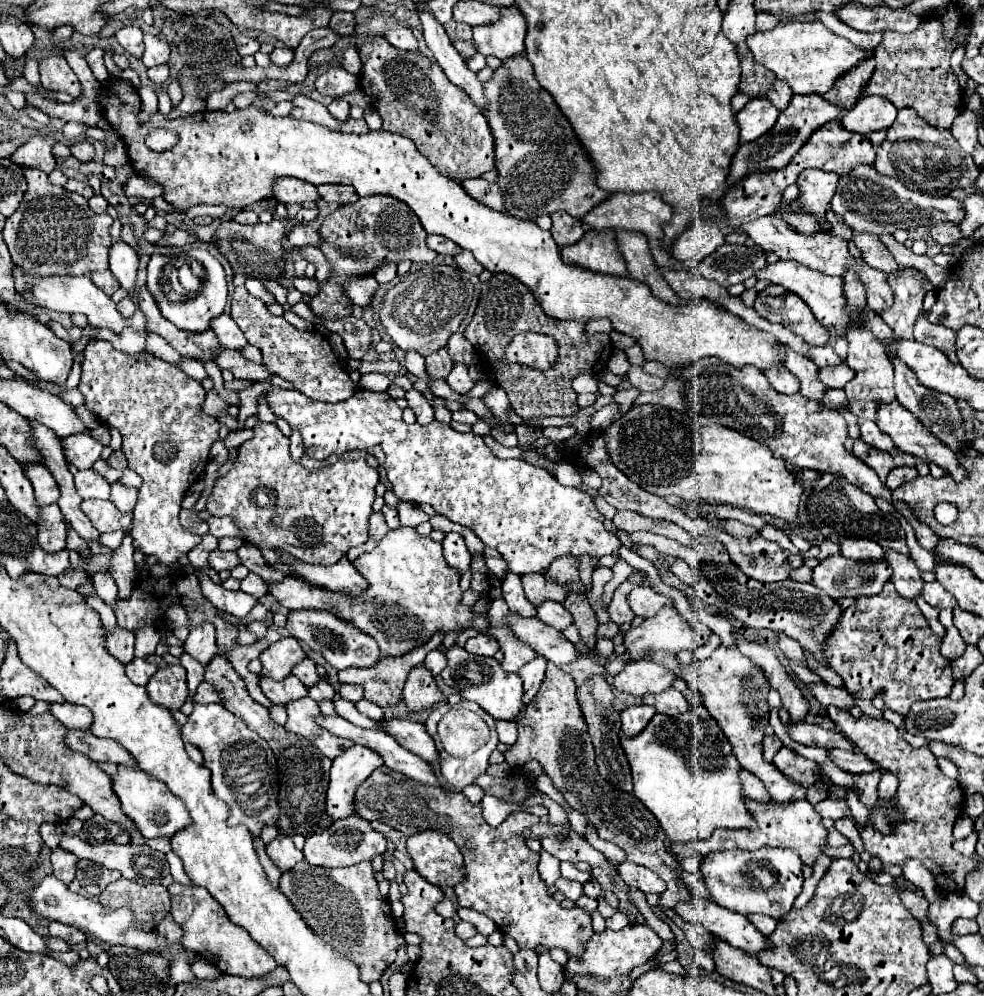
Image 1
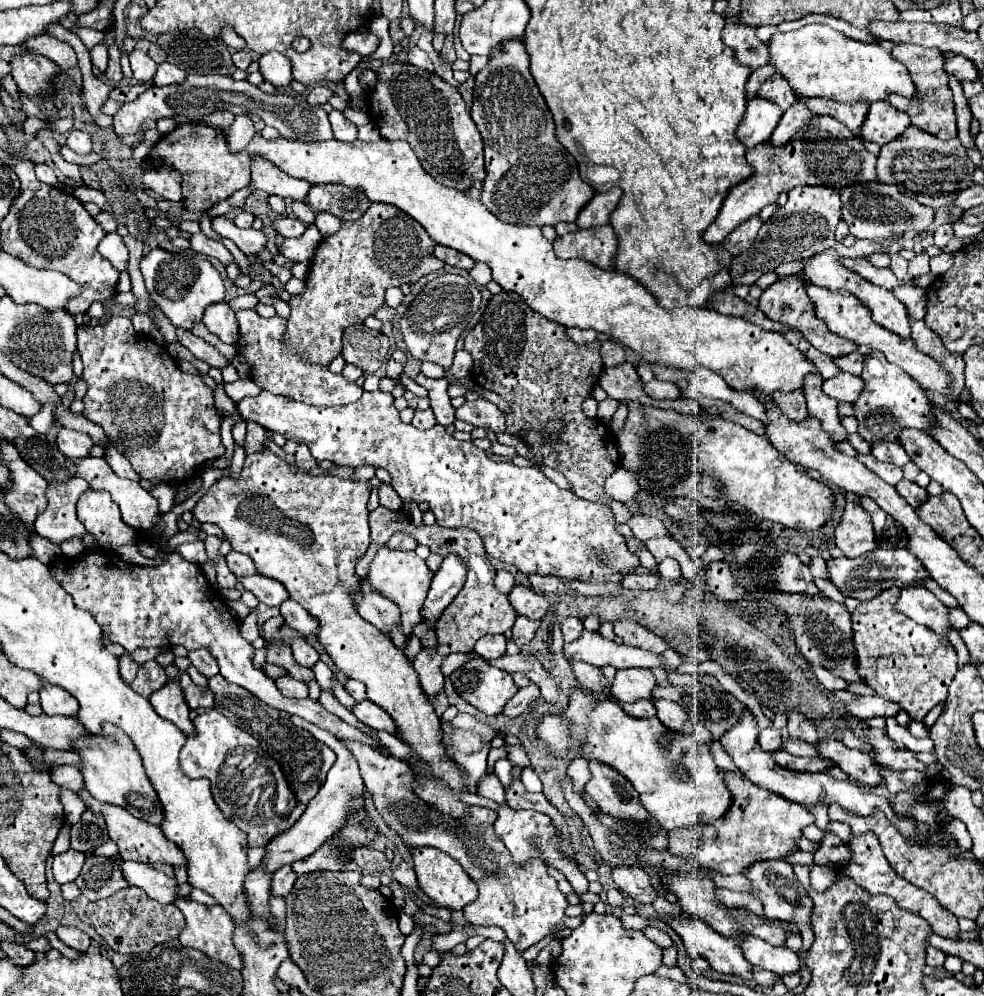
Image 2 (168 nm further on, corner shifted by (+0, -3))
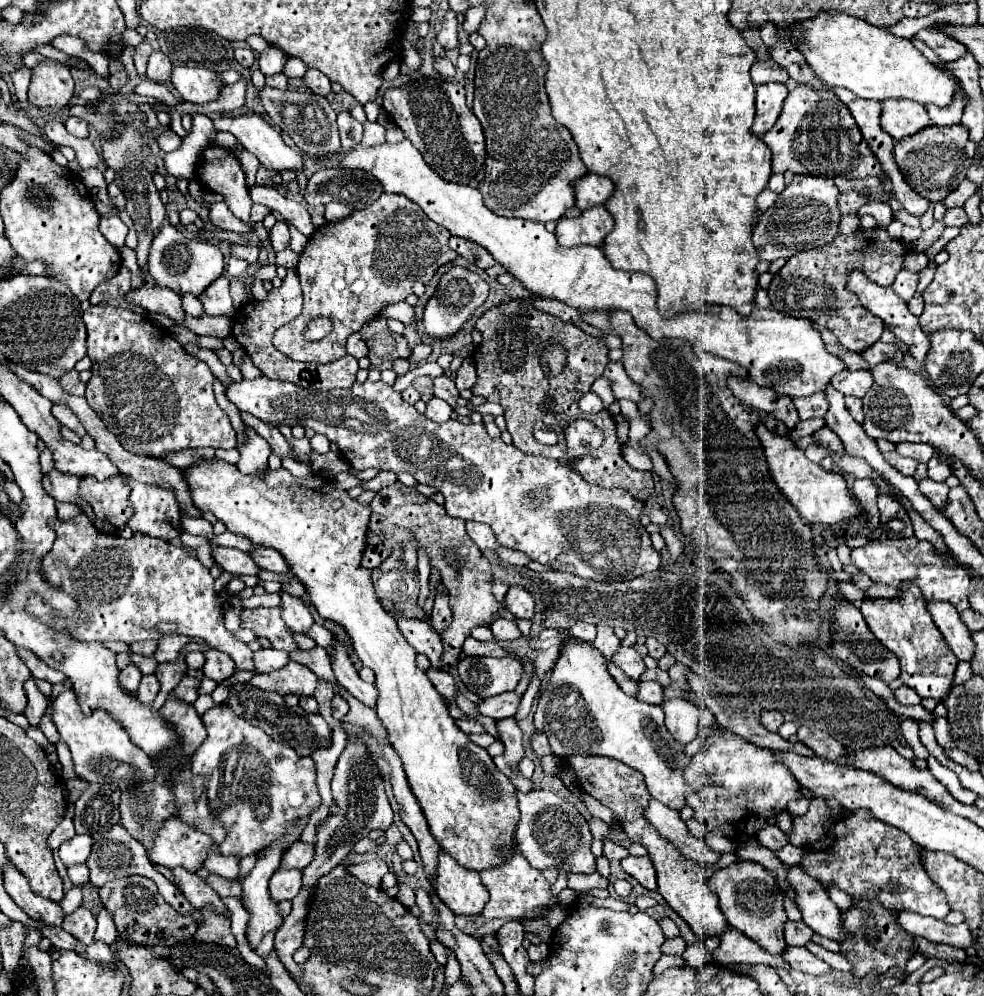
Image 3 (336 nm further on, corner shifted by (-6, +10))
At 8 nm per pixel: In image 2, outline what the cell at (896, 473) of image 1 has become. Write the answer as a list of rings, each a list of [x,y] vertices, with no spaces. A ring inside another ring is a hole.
[[[903,479],[903,481],[897,483],[897,493],[899,493],[913,509],[921,507],[921,505],[927,501],[927,497],[929,497],[925,489],[921,489],[917,483],[911,483],[911,481],[907,481],[907,479]]]

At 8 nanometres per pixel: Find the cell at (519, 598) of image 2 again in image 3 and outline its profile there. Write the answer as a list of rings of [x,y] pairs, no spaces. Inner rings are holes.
[[[511,586],[505,596],[505,604],[515,618],[533,618],[535,614],[535,596],[531,596],[523,586]]]

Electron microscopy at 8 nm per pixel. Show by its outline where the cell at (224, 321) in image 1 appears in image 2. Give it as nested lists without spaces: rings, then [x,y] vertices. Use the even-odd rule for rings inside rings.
[[[225,301],[209,305],[203,313],[203,323],[223,343],[237,343],[237,319],[233,309]]]

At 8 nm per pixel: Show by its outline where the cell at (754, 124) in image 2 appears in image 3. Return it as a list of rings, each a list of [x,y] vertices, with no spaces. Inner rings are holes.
[[[785,84],[757,86],[757,114],[755,114],[755,122],[751,126],[751,132],[755,136],[761,138],[769,128],[773,128],[775,120],[779,118],[785,98],[787,98]]]

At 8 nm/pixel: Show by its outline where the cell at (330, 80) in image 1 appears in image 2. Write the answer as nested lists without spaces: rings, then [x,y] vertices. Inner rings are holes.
[[[315,85],[315,87],[309,91],[309,95],[307,95],[307,103],[309,103],[309,105],[323,105],[323,103],[329,101],[331,95],[333,95],[333,93],[331,93],[329,87],[325,87],[325,85]]]

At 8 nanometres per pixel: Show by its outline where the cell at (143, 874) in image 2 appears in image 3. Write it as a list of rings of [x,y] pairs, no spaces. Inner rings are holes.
[[[173,868],[171,874],[173,874],[173,880],[175,880],[175,886],[183,892],[183,896],[191,902],[193,908],[199,910],[205,904],[211,904],[217,912],[229,914],[227,908],[223,906],[219,894],[203,878],[199,878],[195,872],[187,872],[185,868]]]

